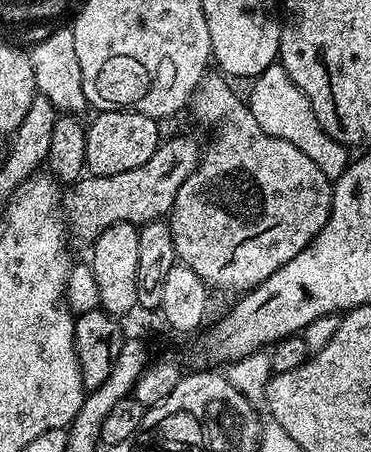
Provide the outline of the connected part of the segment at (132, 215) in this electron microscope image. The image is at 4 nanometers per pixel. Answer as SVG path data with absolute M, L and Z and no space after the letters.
M179 134L176 138L160 141L157 152L141 164L141 168L129 168L129 172L119 172L117 176L97 178L84 176L70 187L71 190L62 195L61 209L65 215L65 225L70 237L79 242L94 243L105 228L118 222L131 222L134 226L142 226L145 222L153 222L170 215L173 200L177 200L177 192L181 184L197 168L201 157L201 146L191 138Z

